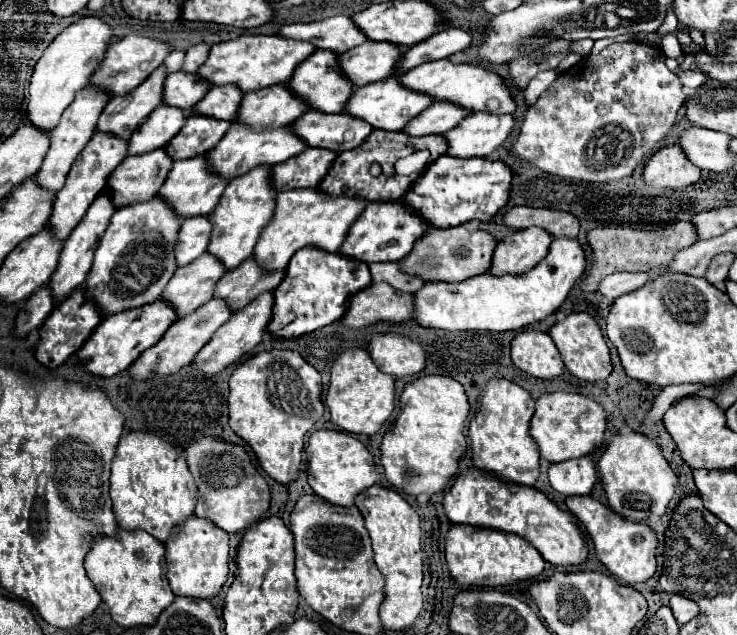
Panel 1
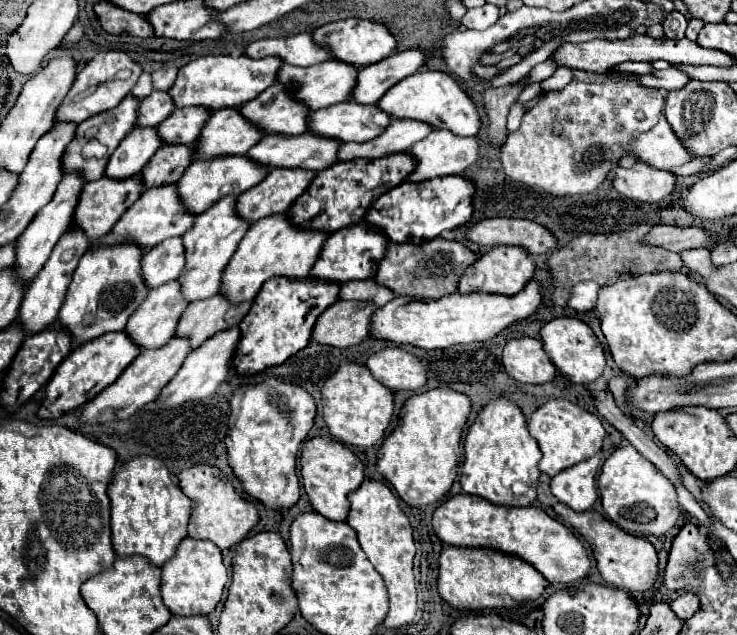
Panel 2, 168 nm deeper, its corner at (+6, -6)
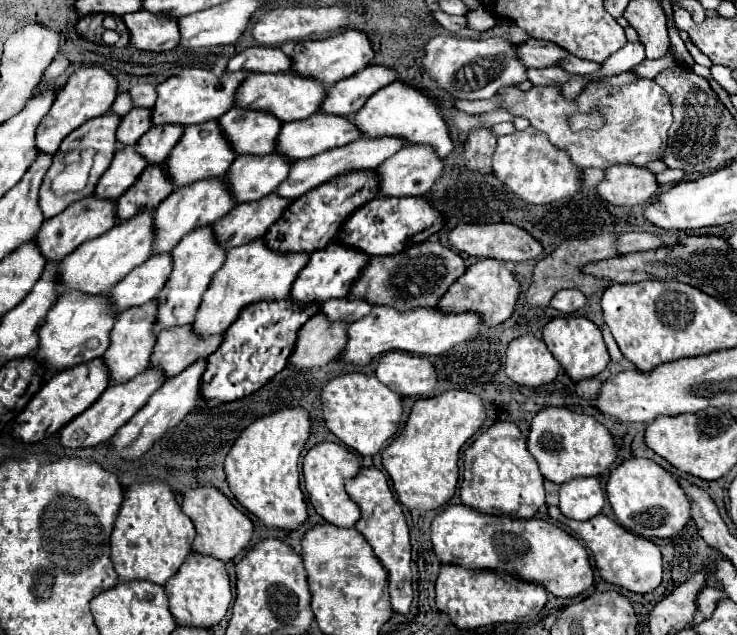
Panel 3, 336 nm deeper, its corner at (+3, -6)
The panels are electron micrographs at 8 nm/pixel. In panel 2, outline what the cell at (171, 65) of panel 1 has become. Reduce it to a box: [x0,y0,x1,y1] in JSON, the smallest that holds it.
[131,73,153,99]

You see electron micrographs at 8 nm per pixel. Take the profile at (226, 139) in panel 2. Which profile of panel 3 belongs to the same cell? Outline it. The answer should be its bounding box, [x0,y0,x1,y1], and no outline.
[164,121,236,189]

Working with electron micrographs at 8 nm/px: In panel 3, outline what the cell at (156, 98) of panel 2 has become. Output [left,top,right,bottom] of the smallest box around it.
[116,109,152,145]

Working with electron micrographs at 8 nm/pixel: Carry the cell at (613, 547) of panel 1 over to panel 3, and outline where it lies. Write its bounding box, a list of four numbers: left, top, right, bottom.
[548,507,662,593]

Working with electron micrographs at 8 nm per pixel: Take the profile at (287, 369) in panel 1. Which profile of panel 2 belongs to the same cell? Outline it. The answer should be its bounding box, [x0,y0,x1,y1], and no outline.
[225,375,315,509]

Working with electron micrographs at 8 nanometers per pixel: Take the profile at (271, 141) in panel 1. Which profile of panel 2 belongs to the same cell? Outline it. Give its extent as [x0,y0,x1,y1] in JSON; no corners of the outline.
[177,155,269,213]

